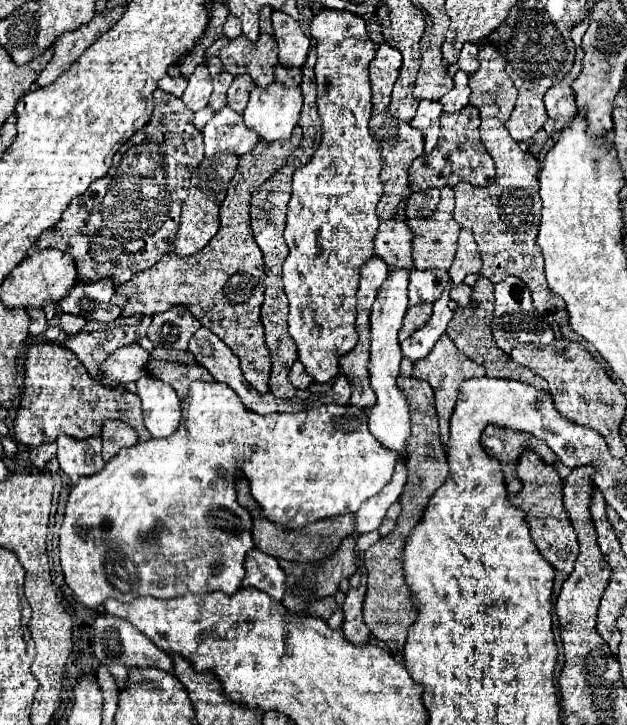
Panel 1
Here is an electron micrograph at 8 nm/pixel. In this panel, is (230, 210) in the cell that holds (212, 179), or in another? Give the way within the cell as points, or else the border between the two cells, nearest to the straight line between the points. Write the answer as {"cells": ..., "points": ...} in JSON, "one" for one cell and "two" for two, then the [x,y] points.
{"cells":"two","points":[[196,253],[203,250],[219,231],[220,207],[223,200],[225,200],[229,182],[235,175],[238,157]]}

